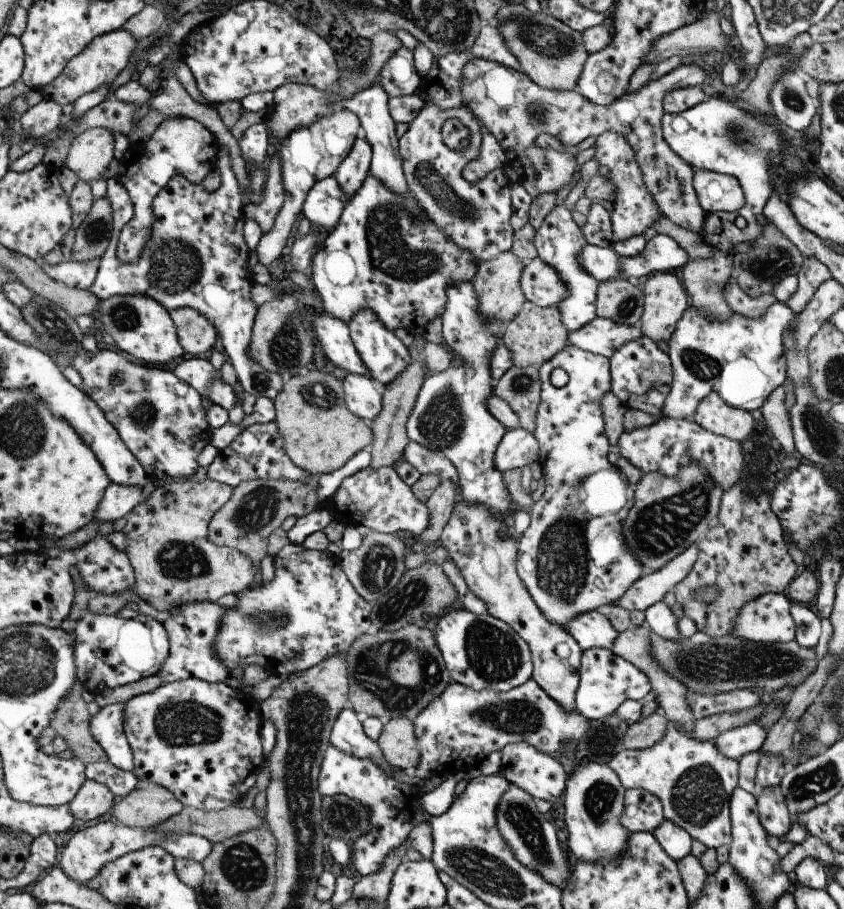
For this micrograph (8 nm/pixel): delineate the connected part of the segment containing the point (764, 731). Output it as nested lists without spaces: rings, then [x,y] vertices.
[[[752,722],[723,732],[710,741],[727,757],[739,759],[746,753],[760,751],[768,733],[768,728]]]

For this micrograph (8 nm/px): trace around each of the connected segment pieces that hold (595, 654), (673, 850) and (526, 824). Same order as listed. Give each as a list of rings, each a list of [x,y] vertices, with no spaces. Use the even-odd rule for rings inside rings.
[[[586,649],[581,654],[579,687],[575,694],[578,712],[587,719],[596,720],[614,714],[624,701],[643,701],[650,697],[652,685],[643,670],[612,652],[612,649]]]
[[[664,819],[664,822],[653,832],[658,839],[660,846],[675,861],[681,861],[685,856],[690,855],[690,846],[693,838],[681,826],[676,826],[671,820]]]
[[[511,784],[498,803],[497,825],[501,835],[506,839],[508,846],[513,850],[514,856],[524,866],[528,868],[532,867],[542,875],[542,878],[558,885],[560,890],[564,890],[561,888],[562,882],[566,881],[568,884],[571,877],[571,873],[568,871],[567,860],[564,858],[566,855],[560,849],[554,825],[546,820],[544,815],[537,809],[536,799],[533,796],[530,796],[525,790],[518,788],[516,785]]]

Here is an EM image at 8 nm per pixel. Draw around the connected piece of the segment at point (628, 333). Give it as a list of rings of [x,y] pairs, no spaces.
[[[596,317],[589,325],[576,332],[569,332],[567,344],[572,343],[596,356],[611,359],[612,355],[627,342],[644,337],[639,325],[623,325],[612,319]]]

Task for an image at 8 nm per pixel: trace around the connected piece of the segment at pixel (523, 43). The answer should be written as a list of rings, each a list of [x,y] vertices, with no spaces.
[[[548,9],[536,14],[527,13],[529,12],[524,12],[522,16],[511,16],[507,24],[502,27],[497,24],[508,48],[520,61],[522,72],[545,89],[576,90],[579,76],[589,57],[589,52],[585,49],[583,34],[566,23],[556,20]]]

